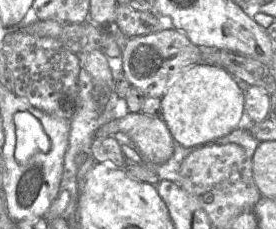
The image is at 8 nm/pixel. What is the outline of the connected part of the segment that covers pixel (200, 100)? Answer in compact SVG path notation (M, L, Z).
M199 62L180 72L161 98L162 119L174 141L186 148L197 148L224 137L241 126L245 92L222 67Z

